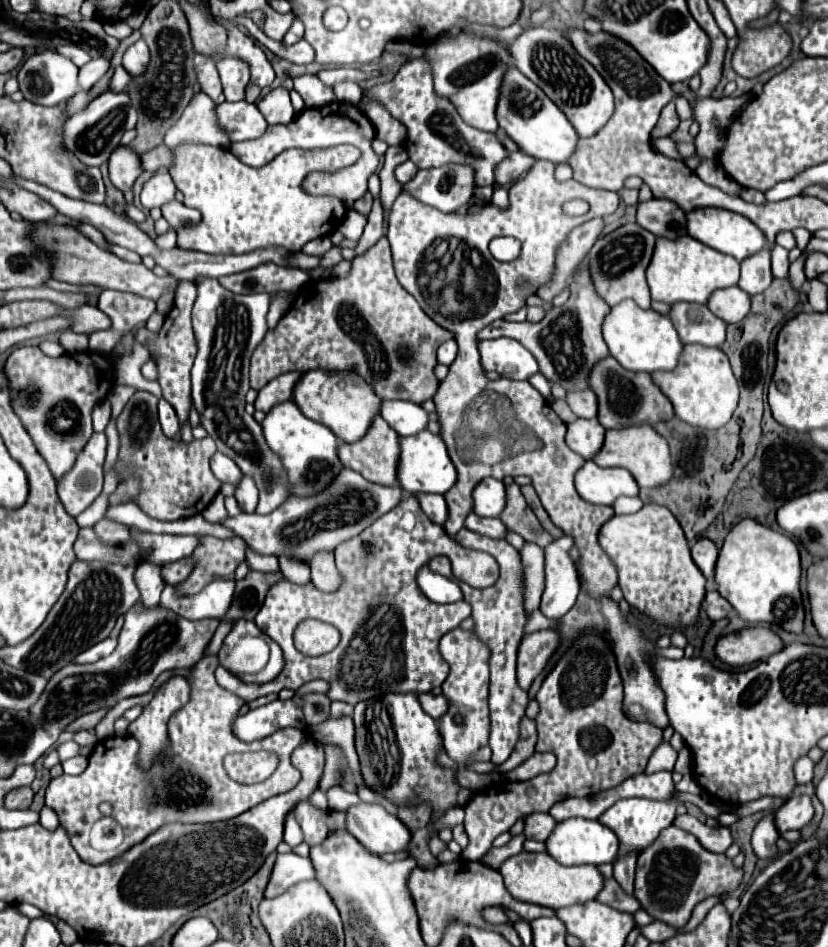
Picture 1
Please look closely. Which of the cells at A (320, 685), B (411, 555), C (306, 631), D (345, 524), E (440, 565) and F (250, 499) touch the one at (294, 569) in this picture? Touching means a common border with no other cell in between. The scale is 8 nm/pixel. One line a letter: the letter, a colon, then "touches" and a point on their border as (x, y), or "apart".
A: apart
B: touches (296, 582)
C: apart
D: touches (294, 557)
E: apart
F: apart

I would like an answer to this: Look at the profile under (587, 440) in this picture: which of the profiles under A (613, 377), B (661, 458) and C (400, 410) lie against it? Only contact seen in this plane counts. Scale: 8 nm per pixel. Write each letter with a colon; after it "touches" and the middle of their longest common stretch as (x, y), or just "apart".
A: touches (601, 424)
B: touches (602, 446)
C: apart

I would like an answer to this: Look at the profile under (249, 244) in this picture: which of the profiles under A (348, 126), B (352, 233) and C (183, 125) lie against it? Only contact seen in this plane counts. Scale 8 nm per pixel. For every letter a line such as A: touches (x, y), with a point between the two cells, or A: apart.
A: touches (299, 148)
B: touches (343, 218)
C: touches (199, 142)

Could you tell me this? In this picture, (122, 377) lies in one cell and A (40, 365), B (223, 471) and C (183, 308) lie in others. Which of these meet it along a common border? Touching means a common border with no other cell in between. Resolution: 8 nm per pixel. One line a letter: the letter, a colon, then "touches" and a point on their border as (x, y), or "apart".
A: touches (114, 374)
B: apart
C: touches (160, 388)

